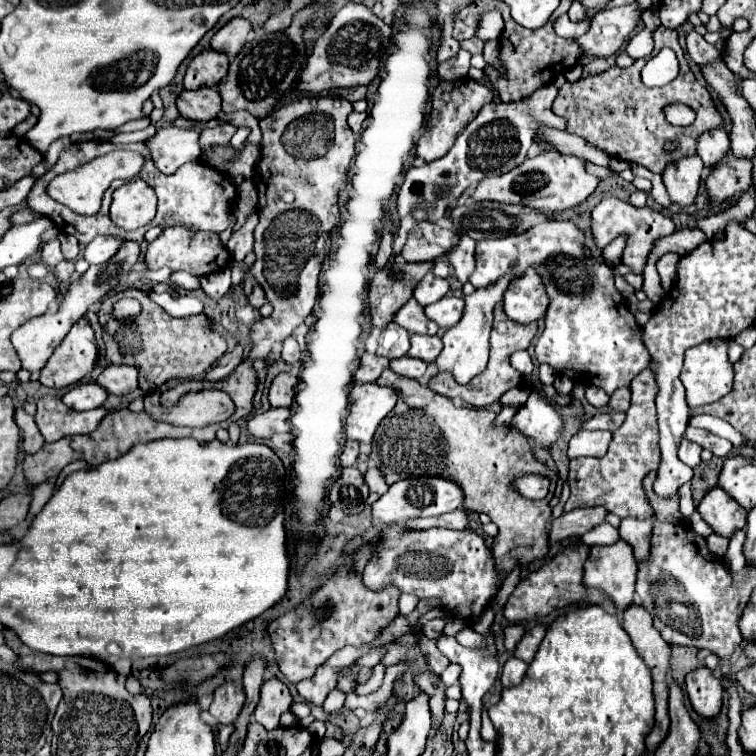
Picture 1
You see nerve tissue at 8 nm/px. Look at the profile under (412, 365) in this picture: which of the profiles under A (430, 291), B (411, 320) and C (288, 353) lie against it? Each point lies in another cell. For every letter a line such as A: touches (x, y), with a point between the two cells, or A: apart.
A: apart
B: apart
C: apart

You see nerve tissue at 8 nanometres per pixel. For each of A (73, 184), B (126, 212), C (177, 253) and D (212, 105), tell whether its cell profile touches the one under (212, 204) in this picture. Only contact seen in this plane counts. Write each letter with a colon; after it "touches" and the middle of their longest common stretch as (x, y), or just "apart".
A: touches (141, 153)
B: touches (155, 194)
C: touches (193, 229)
D: apart

